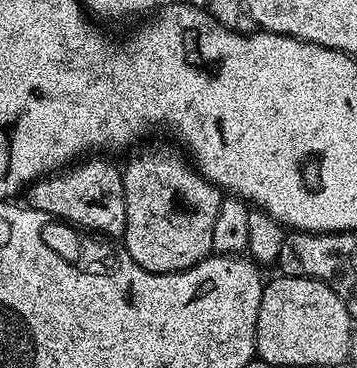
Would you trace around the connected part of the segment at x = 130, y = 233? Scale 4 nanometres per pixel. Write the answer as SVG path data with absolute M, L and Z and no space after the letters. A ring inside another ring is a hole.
M145 147L130 157L121 173L127 205L123 246L140 267L151 273L186 271L213 251L211 232L215 230L215 217L219 217L222 192L177 151Z

